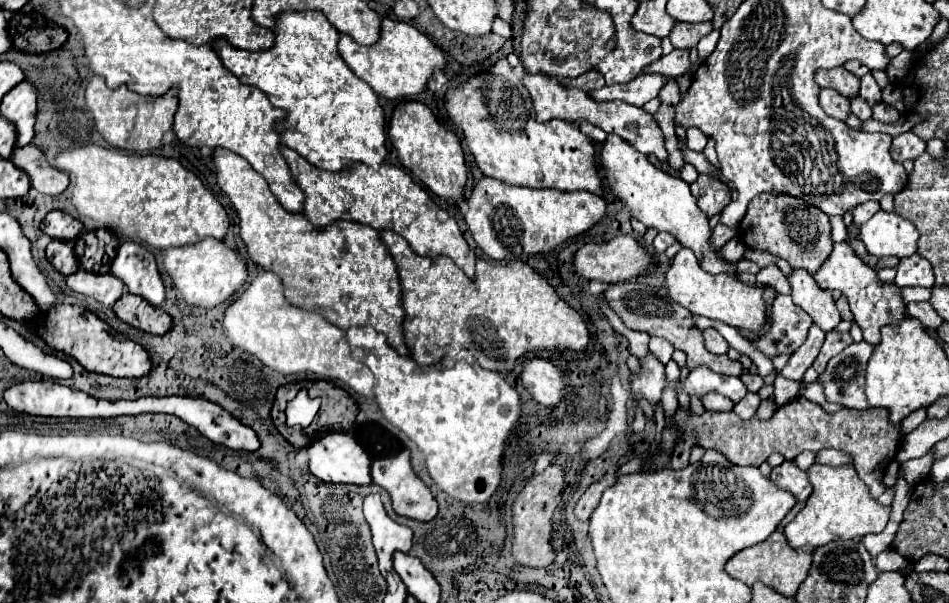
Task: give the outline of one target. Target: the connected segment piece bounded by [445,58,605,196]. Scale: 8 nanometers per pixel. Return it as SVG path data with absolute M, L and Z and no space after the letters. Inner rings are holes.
M503 58L499 60L489 72L477 74L469 78L469 82L461 84L459 88L451 90L445 98L445 108L451 120L463 130L467 146L475 156L475 162L483 176L495 178L507 186L523 186L523 188L555 188L561 192L575 192L587 190L595 196L605 196L599 168L595 162L595 146L589 136L585 136L577 124L567 122L535 122L535 110L527 88L523 86L521 78Z

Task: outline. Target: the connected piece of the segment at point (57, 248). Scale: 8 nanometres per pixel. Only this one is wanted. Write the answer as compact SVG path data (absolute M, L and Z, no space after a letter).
M51 240L47 246L47 260L63 274L71 276L79 270L79 260L73 252L71 242L61 242L61 240Z

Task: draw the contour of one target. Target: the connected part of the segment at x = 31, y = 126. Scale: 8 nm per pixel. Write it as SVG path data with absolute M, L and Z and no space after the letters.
M23 80L17 84L1 102L1 114L17 126L17 146L25 146L35 136L35 114L37 114L37 90L31 82Z

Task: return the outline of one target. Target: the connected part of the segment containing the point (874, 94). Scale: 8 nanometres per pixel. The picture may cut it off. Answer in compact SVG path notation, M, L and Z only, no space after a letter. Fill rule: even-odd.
M865 74L863 78L861 78L861 98L869 104L869 106L875 106L875 104L879 104L879 100L881 100L881 88L877 86L877 82L873 80L873 76L871 74Z

